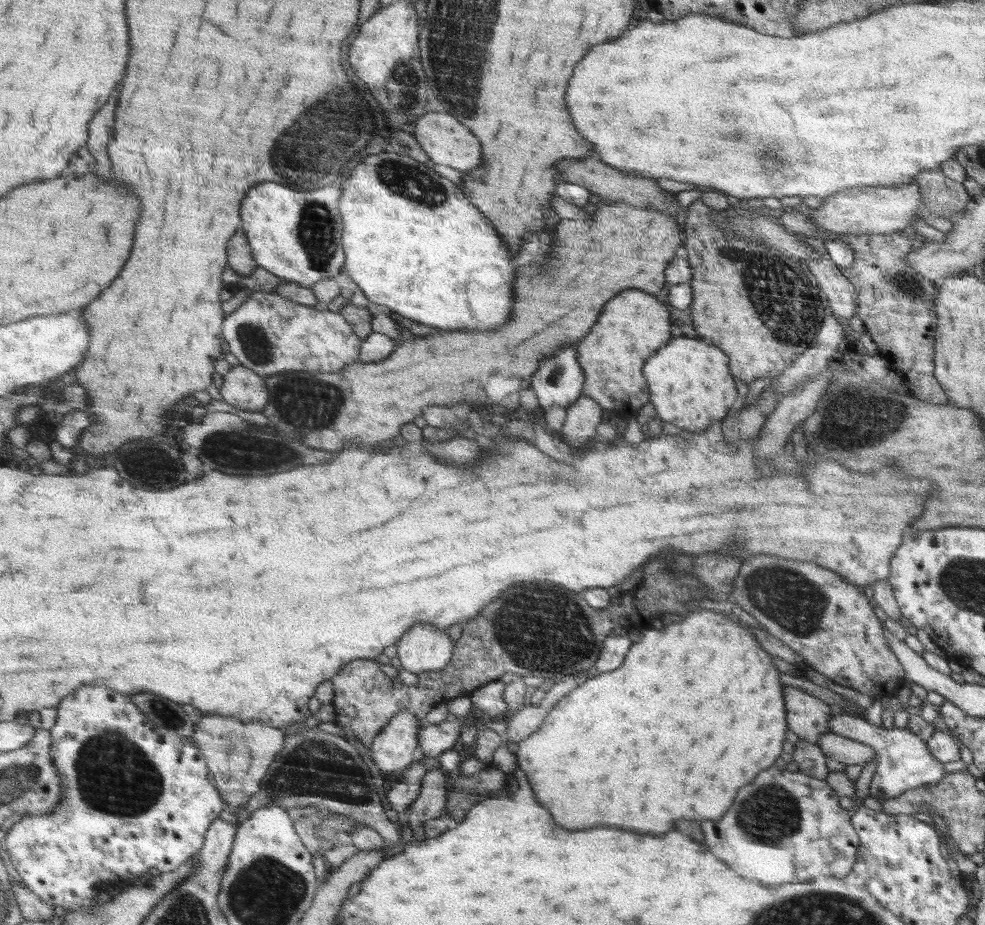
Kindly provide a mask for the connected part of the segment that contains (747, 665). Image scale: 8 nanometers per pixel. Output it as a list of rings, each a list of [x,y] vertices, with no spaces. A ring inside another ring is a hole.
[[[705,608],[695,609],[692,612],[690,611],[688,615],[684,616],[682,621],[666,626],[662,630],[656,630],[651,627],[646,629],[642,634],[641,641],[630,647],[630,650],[624,657],[624,662],[616,670],[604,672],[602,674],[591,673],[587,675],[578,688],[575,688],[572,692],[563,696],[555,706],[552,707],[552,710],[548,712],[549,715],[546,716],[540,728],[538,728],[534,734],[518,743],[518,751],[515,754],[517,757],[517,766],[526,775],[530,783],[530,788],[534,790],[536,800],[540,802],[546,810],[552,810],[552,818],[556,818],[556,824],[558,824],[558,826],[564,826],[564,828],[568,828],[568,830],[576,830],[576,828],[578,828],[578,830],[584,830],[584,828],[594,828],[594,826],[616,826],[616,828],[622,828],[622,830],[624,830],[624,828],[628,828],[628,826],[632,826],[632,824],[642,826],[642,828],[646,828],[646,824],[650,824],[652,830],[644,830],[644,834],[666,834],[666,832],[670,832],[670,830],[674,828],[674,820],[680,820],[680,818],[684,818],[684,820],[718,820],[718,818],[732,806],[732,800],[734,800],[738,788],[750,784],[750,782],[756,778],[758,772],[762,772],[762,770],[766,770],[766,768],[770,768],[770,766],[774,764],[774,760],[782,754],[782,742],[786,740],[786,730],[788,730],[788,728],[786,728],[786,699],[783,697],[784,685],[780,683],[779,679],[782,672],[778,671],[778,668],[773,665],[772,658],[774,656],[771,656],[769,652],[764,652],[762,648],[758,648],[759,644],[756,644],[756,642],[759,642],[758,638],[752,636],[748,630],[744,630],[736,620],[730,620],[728,615],[716,614],[716,612]],[[606,806],[608,806],[608,822],[610,822],[610,820],[612,820],[612,822],[632,822],[632,820],[634,820],[634,822],[632,822],[632,824],[606,824]]]

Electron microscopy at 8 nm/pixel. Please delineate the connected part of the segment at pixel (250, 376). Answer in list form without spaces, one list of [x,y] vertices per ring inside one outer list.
[[[240,364],[224,376],[221,391],[229,404],[242,410],[260,412],[269,399],[265,379]]]

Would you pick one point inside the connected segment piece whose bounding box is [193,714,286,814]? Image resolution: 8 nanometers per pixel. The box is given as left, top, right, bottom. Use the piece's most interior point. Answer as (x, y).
(239, 753)

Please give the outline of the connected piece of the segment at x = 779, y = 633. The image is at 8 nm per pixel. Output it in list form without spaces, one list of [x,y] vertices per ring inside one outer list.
[[[754,554],[752,558],[744,560],[739,568],[739,573],[734,578],[734,588],[731,595],[737,605],[754,616],[758,624],[764,630],[775,636],[803,657],[809,664],[808,668],[816,670],[844,686],[853,688],[860,694],[866,694],[875,700],[890,699],[896,696],[898,690],[905,684],[906,670],[891,650],[880,628],[880,621],[876,618],[872,606],[868,604],[870,598],[864,590],[858,591],[854,584],[848,582],[836,572],[824,570],[812,562],[796,562],[796,560],[784,560],[772,554]]]

